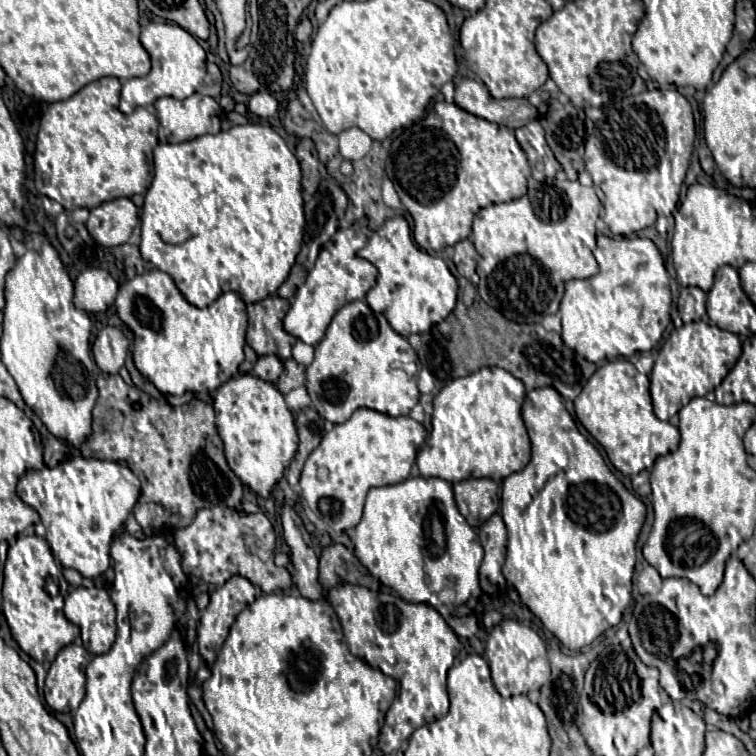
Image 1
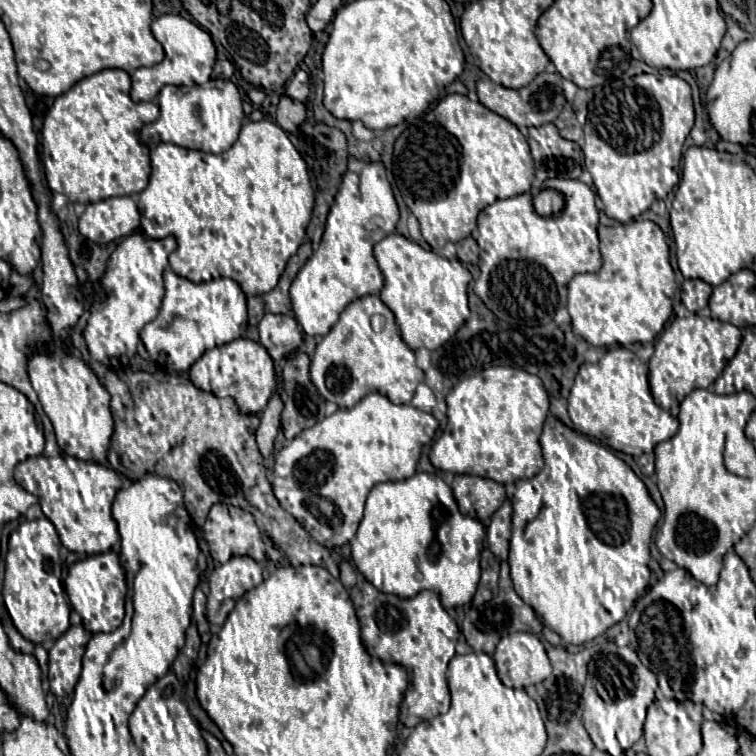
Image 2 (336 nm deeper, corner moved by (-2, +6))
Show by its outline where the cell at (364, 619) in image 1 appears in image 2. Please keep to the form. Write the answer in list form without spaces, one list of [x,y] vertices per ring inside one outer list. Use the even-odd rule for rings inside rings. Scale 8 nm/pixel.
[[[359,580],[351,588],[351,598],[359,616],[361,639],[370,656],[383,662],[401,664],[409,676],[411,685],[401,704],[401,722],[409,728],[437,714],[449,710],[449,688],[446,672],[449,660],[455,656],[455,644],[459,628],[455,620],[443,610],[435,592],[419,592],[415,598],[397,598],[377,592],[367,580]]]

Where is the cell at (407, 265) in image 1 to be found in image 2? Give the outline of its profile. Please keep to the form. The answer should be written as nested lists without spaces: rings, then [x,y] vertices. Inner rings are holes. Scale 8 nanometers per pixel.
[[[389,234],[375,244],[375,258],[385,278],[381,300],[393,310],[401,336],[411,350],[441,348],[467,320],[467,284],[471,280],[469,270],[457,270],[443,256],[421,248],[401,234]]]

